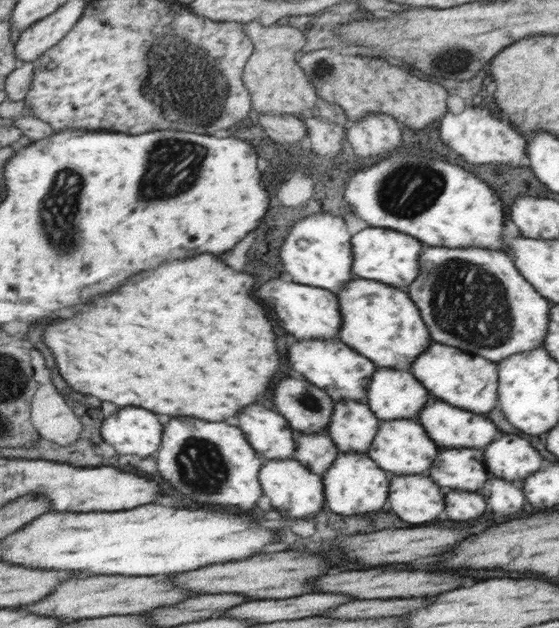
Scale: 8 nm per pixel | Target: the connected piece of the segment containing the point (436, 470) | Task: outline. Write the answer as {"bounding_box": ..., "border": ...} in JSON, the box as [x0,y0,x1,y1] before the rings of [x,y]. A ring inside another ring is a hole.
{"bounding_box":[426,447,490,492],"border":[[[440,447],[438,461],[426,474],[448,490],[480,492],[490,473],[483,449]]]}

